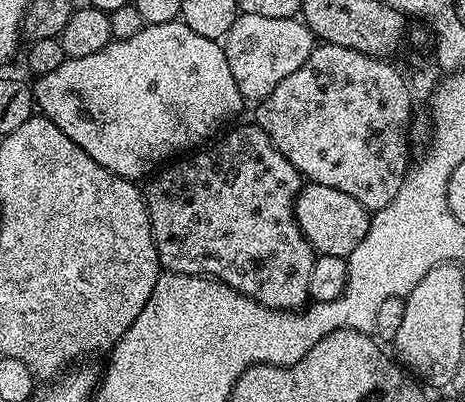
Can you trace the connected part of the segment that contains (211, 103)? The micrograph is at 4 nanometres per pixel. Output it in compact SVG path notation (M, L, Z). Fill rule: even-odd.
M181 21L139 28L127 39L115 38L92 57L66 59L54 71L66 83L65 91L78 94L72 121L65 123L62 131L92 161L131 181L145 180L171 157L201 148L244 106L219 40L200 37ZM98 71L102 71L102 79L98 79Z

